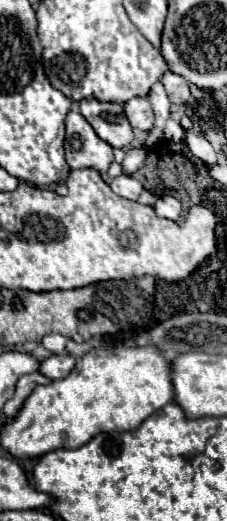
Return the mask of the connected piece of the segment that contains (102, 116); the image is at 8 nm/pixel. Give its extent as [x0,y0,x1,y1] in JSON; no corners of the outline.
[80,98,134,148]

